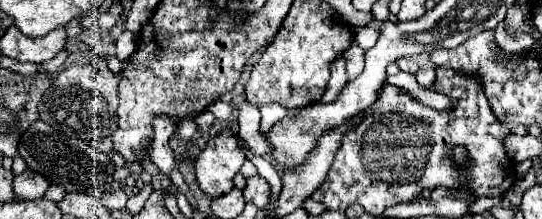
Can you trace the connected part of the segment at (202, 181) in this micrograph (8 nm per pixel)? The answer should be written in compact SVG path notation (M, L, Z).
M223 130L215 138L211 138L207 142L205 150L201 150L201 154L197 156L197 160L195 160L197 184L209 198L217 198L233 188L233 176L241 170L241 166L245 162L245 150L239 146L239 142L241 142L241 138L237 134L233 134L231 130Z

